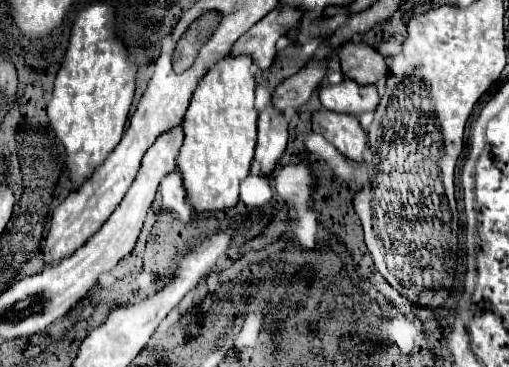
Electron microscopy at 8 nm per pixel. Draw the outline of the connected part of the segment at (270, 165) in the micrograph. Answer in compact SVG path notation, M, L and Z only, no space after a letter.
M268 104L258 118L258 144L256 160L260 164L260 176L270 176L284 156L288 142L288 120Z

